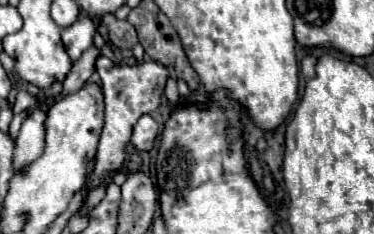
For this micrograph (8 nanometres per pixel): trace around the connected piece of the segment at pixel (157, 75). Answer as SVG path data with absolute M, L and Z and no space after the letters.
M99 56L95 62L95 68L101 76L101 84L103 84L103 94L105 94L105 126L99 138L99 148L97 148L97 156L95 156L95 166L93 170L87 174L87 182L85 182L85 196L89 196L89 192L97 186L109 184L111 178L109 174L115 174L121 170L123 162L125 162L125 150L129 146L131 140L131 130L135 126L135 122L143 116L143 114L151 114L159 102L161 102L161 94L165 88L165 80L169 76L169 70L157 62L141 62L141 64L133 64L133 66L121 66L111 62L105 56Z

